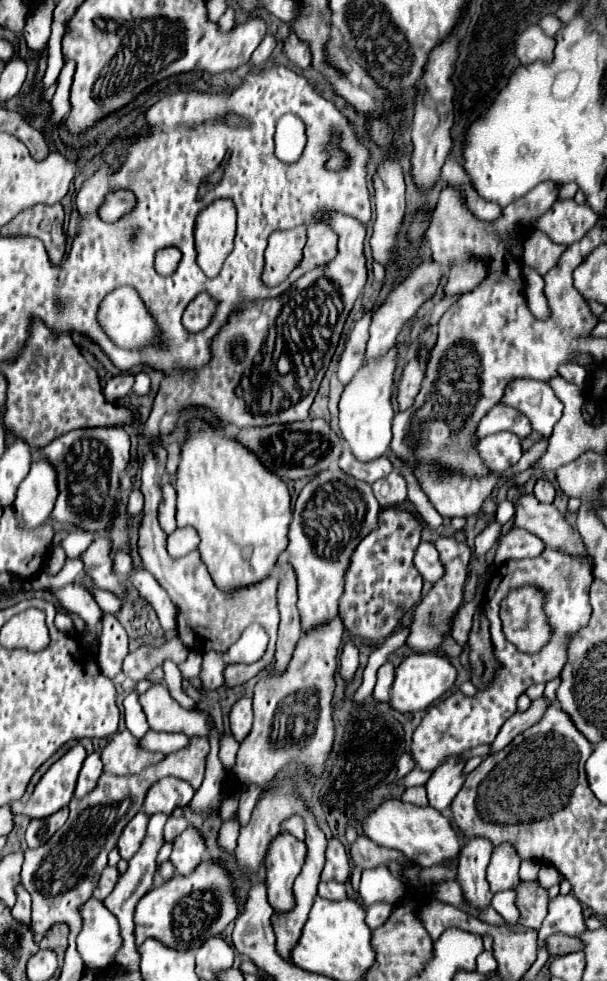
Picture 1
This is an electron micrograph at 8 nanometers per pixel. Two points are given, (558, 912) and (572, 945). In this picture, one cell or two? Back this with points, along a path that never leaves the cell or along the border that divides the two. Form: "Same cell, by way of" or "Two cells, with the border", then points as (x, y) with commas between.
Two cells, with the border (543, 940), (547, 936), (550, 936), (551, 934), (557, 932), (562, 932), (568, 934), (569, 936), (578, 937)

